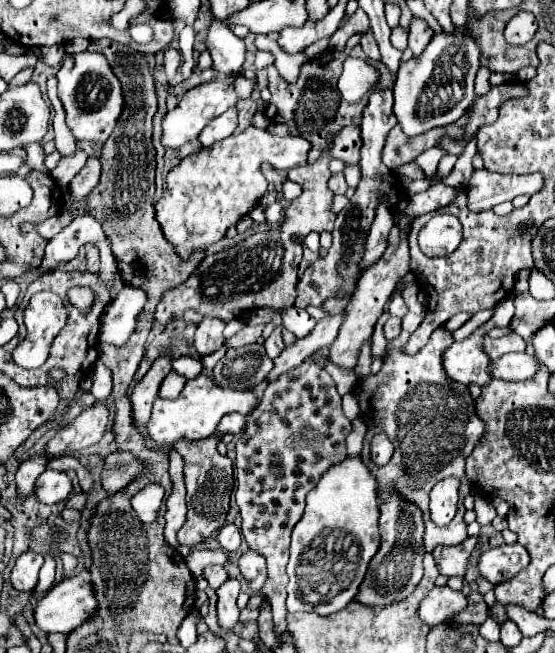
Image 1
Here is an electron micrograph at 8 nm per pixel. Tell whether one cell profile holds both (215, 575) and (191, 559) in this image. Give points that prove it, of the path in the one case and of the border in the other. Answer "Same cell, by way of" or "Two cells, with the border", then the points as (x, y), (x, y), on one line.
Two cells, with the border (203, 574), (203, 569), (205, 569), (205, 567), (210, 567), (211, 565), (223, 566)

